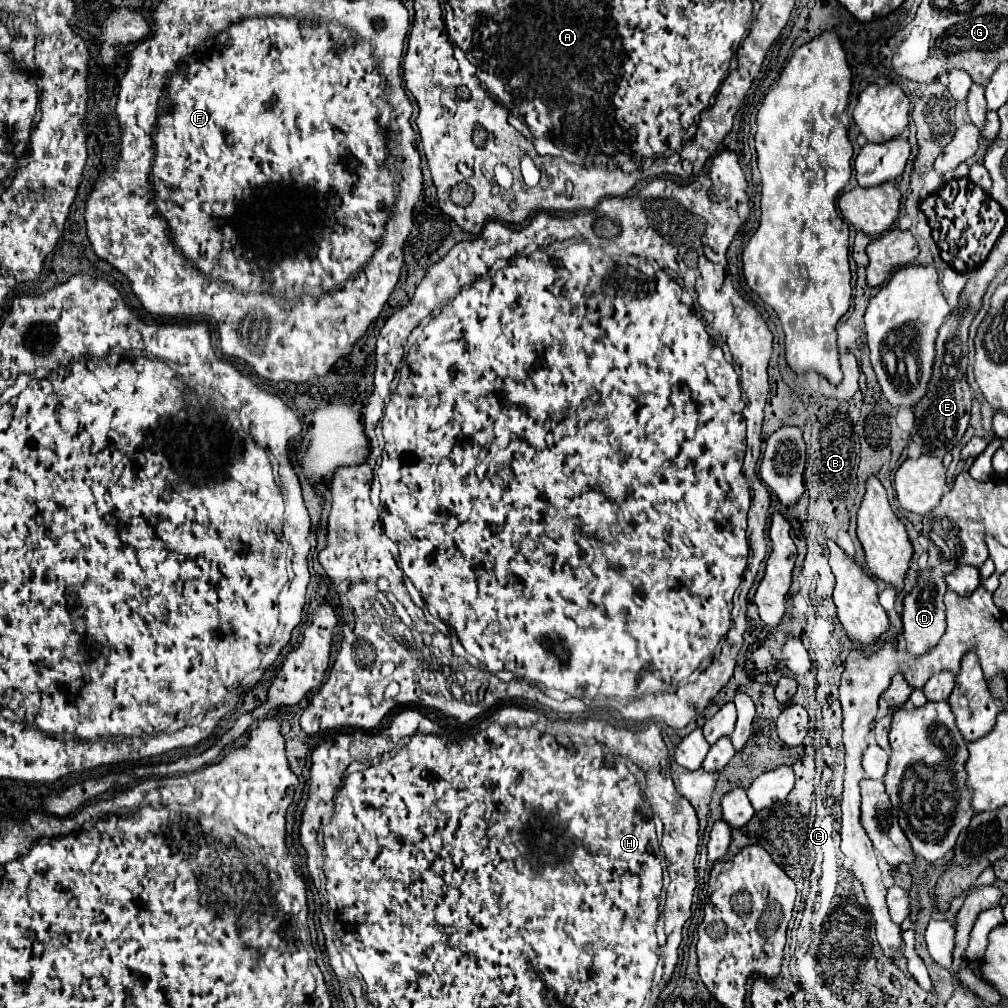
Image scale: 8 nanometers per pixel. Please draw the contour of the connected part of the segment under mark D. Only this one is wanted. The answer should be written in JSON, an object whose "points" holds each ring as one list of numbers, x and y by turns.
{"points":[[923,567,919,569,919,577,917,577,917,585,905,595,903,601,903,637,907,641,907,651,913,655,923,655,927,651,931,651,939,639,943,637,945,631,945,603,943,597,947,593,947,585,945,585,945,575,931,569,931,567]]}

